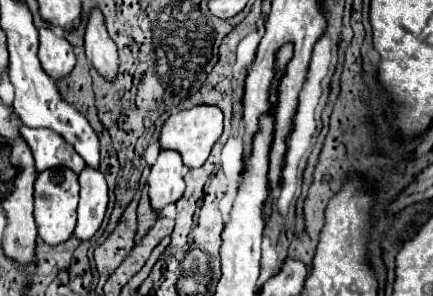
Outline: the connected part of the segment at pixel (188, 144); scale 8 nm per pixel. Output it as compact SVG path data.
M195 106L183 112L171 114L165 120L159 136L159 146L161 150L179 152L187 168L201 168L209 158L209 152L213 144L219 140L221 132L223 132L223 112L217 106Z

